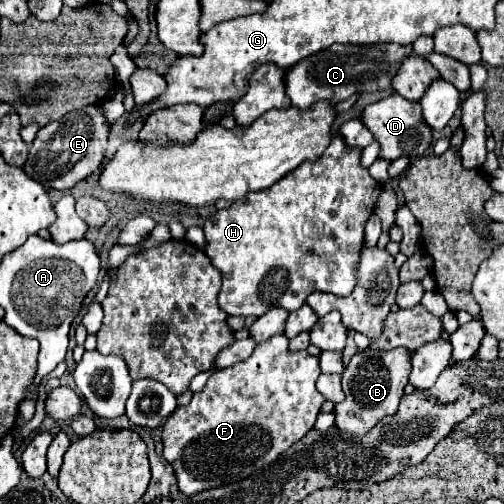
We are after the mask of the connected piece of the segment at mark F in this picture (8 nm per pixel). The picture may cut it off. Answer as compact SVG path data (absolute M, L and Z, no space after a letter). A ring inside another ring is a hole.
M283 334L257 344L247 360L211 374L203 390L195 392L189 404L177 406L167 418L163 426L163 456L173 466L183 494L197 494L251 476L253 470L275 462L313 428L319 408L325 402L315 388L315 380L321 374L319 356L311 356L307 350L291 352L287 344L289 340Z

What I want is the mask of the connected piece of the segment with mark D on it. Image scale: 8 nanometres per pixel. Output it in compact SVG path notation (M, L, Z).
M391 94L391 96L387 96L375 104L365 106L365 110L361 114L361 122L369 128L373 138L379 142L379 146L381 146L379 158L389 160L389 162L395 158L401 158L401 156L415 160L415 158L423 156L431 144L431 130L425 124L425 120L421 118L419 102L405 100L399 94Z

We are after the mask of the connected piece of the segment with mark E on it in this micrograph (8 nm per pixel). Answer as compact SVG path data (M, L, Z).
M97 106L69 112L65 118L61 118L61 122L51 122L39 130L35 142L29 148L29 158L23 164L23 172L45 188L73 188L79 180L85 180L89 174L93 174L103 162L107 136L109 124Z

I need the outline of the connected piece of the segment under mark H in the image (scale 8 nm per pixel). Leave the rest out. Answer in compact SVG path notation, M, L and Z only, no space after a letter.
M333 136L331 144L315 164L305 162L305 166L299 166L293 174L281 178L277 186L249 194L249 198L237 200L205 220L205 254L221 272L223 284L217 302L225 314L259 318L265 310L275 306L293 312L305 304L307 294L313 290L335 296L351 294L355 284L353 266L357 264L357 254L365 242L363 226L381 194L381 184L369 176L367 168L359 164L359 158L361 150L345 150L343 138Z

